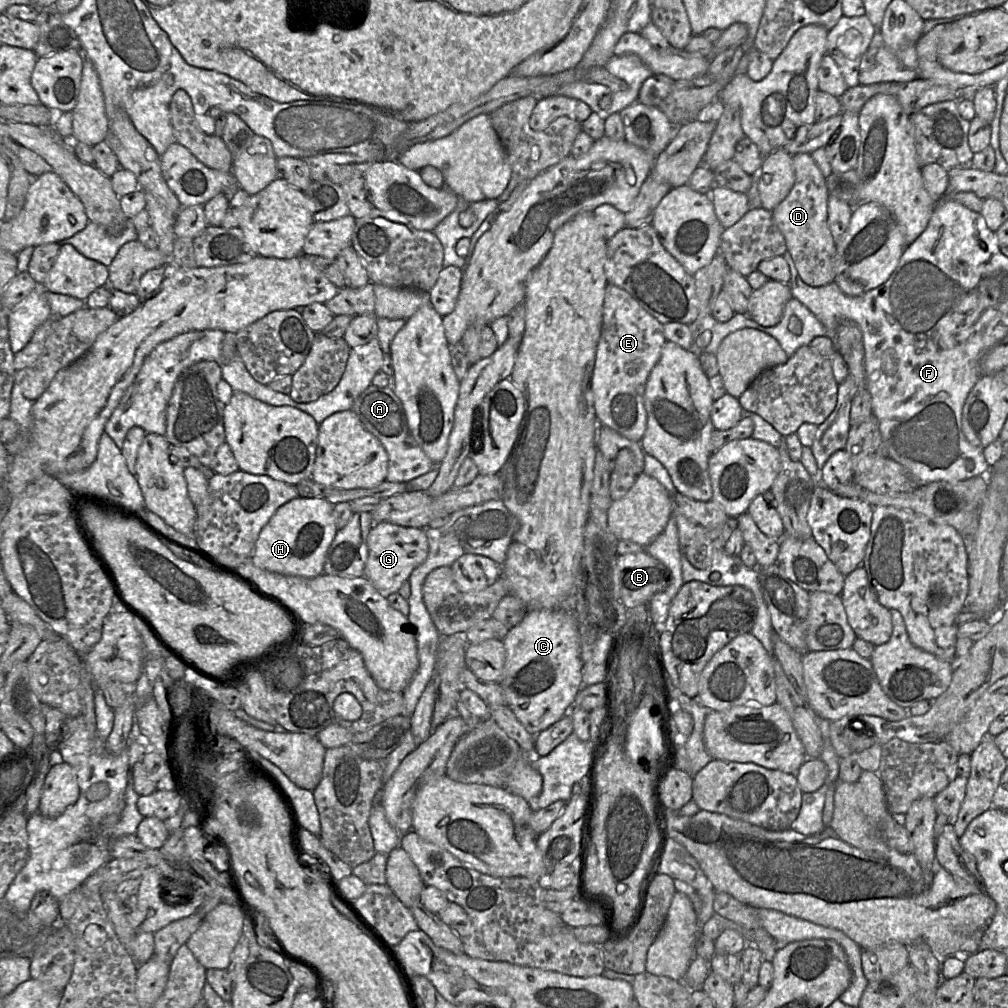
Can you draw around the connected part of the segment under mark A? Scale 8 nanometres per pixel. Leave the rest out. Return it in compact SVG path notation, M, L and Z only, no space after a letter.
M371 384L355 399L351 410L385 448L388 455L387 481L408 483L437 467L411 434L403 405L391 387Z

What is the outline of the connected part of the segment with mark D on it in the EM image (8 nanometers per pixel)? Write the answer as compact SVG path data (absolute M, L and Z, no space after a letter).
M808 153L792 155L795 182L789 194L772 210L772 216L782 233L787 252L791 255L799 277L812 287L834 281L836 244L828 227L828 190L826 178Z

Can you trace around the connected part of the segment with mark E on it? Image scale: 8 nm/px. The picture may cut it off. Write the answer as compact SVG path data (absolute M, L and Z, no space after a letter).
M610 283L606 285L601 334L591 378L598 425L608 426L631 441L641 442L647 426L647 413L643 401L645 385L651 370L660 359L662 348L666 342L663 325L659 321L648 314L625 290Z

